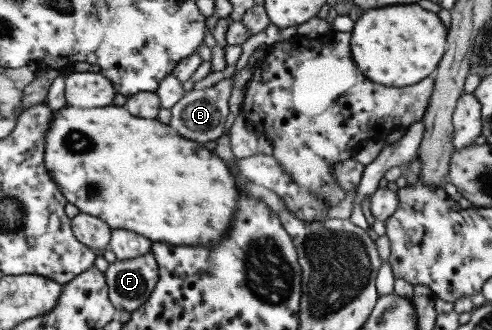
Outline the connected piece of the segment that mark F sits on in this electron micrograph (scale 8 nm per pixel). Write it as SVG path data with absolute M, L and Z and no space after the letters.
M149 253L108 264L104 274L108 300L116 308L131 312L143 305L158 279L158 266Z

